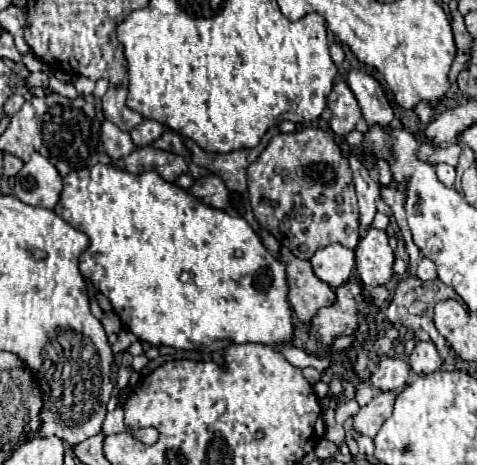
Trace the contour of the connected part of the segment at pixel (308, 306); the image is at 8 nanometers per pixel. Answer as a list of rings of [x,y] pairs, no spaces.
[[[282,247],[282,259],[288,271],[288,299],[292,303],[292,309],[302,323],[312,323],[320,307],[330,307],[336,303],[334,289],[314,275],[310,261],[298,259],[286,247]]]

